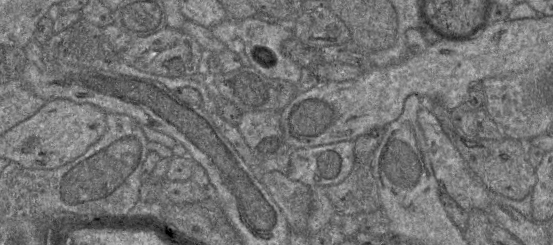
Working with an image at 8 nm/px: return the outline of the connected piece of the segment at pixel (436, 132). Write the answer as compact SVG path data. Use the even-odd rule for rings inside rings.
M422 107L418 112L418 124L424 134L428 146L428 155L435 178L445 192L465 211L479 209L488 211L492 203L509 206L526 218L531 218L532 197L527 195L524 199L513 200L488 190L485 185L470 171L461 157L456 146L443 131L436 116L427 108Z

